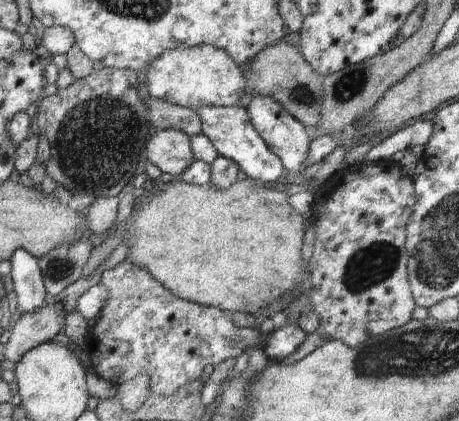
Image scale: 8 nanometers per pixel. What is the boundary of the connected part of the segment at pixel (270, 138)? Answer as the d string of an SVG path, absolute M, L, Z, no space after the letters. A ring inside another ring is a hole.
M255 96L246 110L250 115L254 128L264 139L268 148L282 161L284 168L289 171L302 172L306 166L309 153L310 139L306 135L304 125L297 121L276 99L271 96Z

